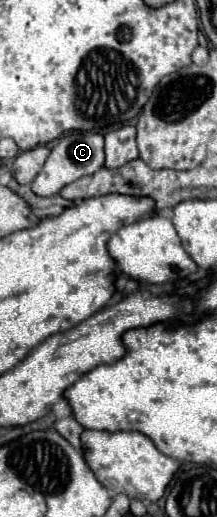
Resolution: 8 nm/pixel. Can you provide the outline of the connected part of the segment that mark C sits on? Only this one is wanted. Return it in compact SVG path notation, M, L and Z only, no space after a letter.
M70 132L56 142L46 164L42 166L38 176L30 182L30 188L38 196L52 196L52 194L58 194L62 186L82 176L94 174L102 166L104 166L104 136L98 132Z

